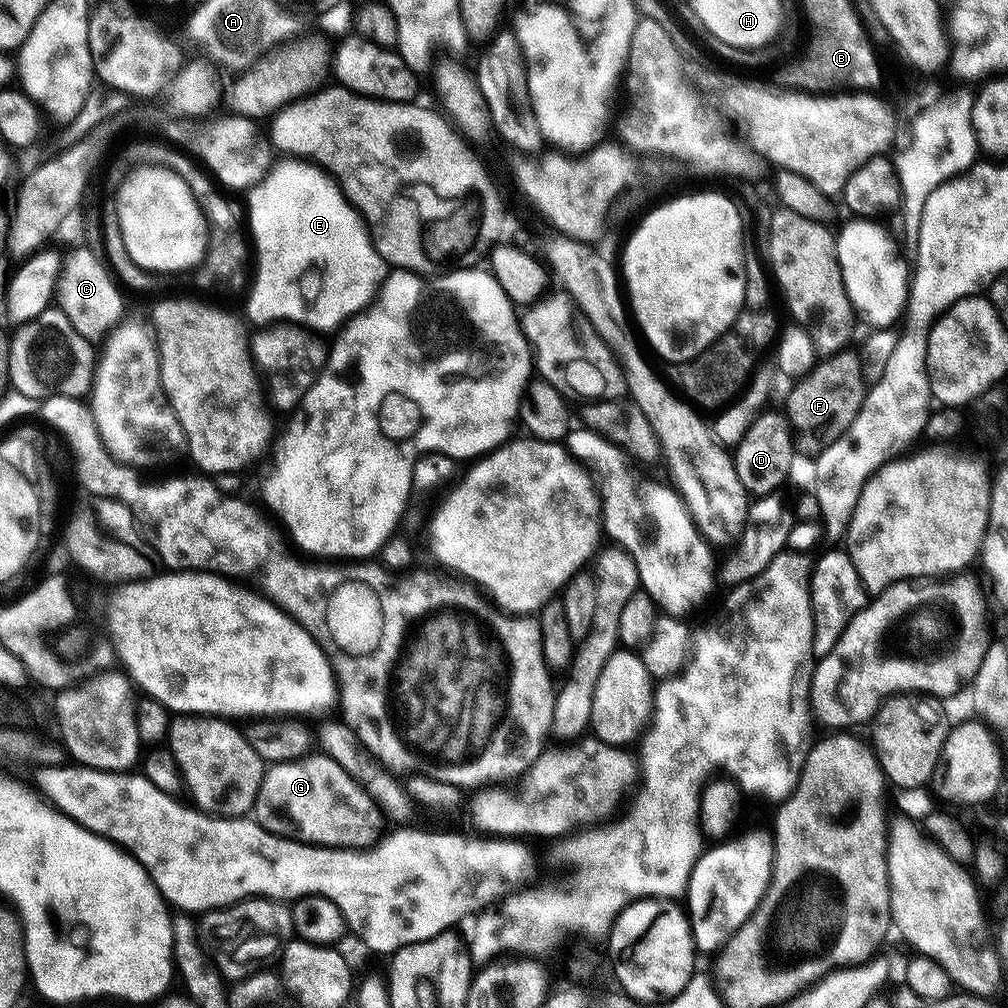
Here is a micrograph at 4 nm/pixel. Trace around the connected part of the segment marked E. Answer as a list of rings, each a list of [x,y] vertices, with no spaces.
[[[304,158],[281,160],[284,160],[281,164],[273,163],[263,178],[246,192],[246,224],[254,241],[254,264],[256,260],[256,281],[248,296],[247,319],[252,319],[256,326],[287,322],[320,334],[331,333],[375,300],[390,268],[372,244],[368,226],[360,213],[349,204],[339,184],[323,168]]]

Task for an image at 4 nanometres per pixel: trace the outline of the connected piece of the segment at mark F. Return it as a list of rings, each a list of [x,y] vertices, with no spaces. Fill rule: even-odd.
[[[845,350],[823,357],[815,368],[791,387],[788,401],[782,408],[788,423],[792,425],[795,451],[805,452],[809,458],[815,458],[822,450],[826,450],[826,446],[830,446],[830,442],[842,438],[850,422],[854,422],[864,401],[866,381],[859,355],[855,351]]]

